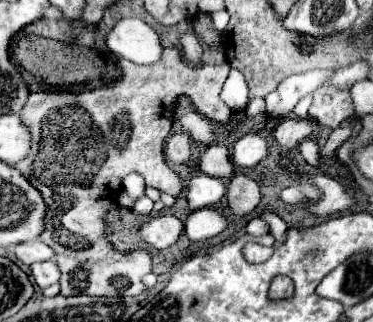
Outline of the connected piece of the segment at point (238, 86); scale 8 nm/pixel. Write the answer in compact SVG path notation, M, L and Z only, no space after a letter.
M230 69L230 75L224 83L224 89L222 89L220 97L226 101L226 105L232 111L246 109L246 105L248 105L248 87L246 87L246 81L244 81L244 77L238 69Z

